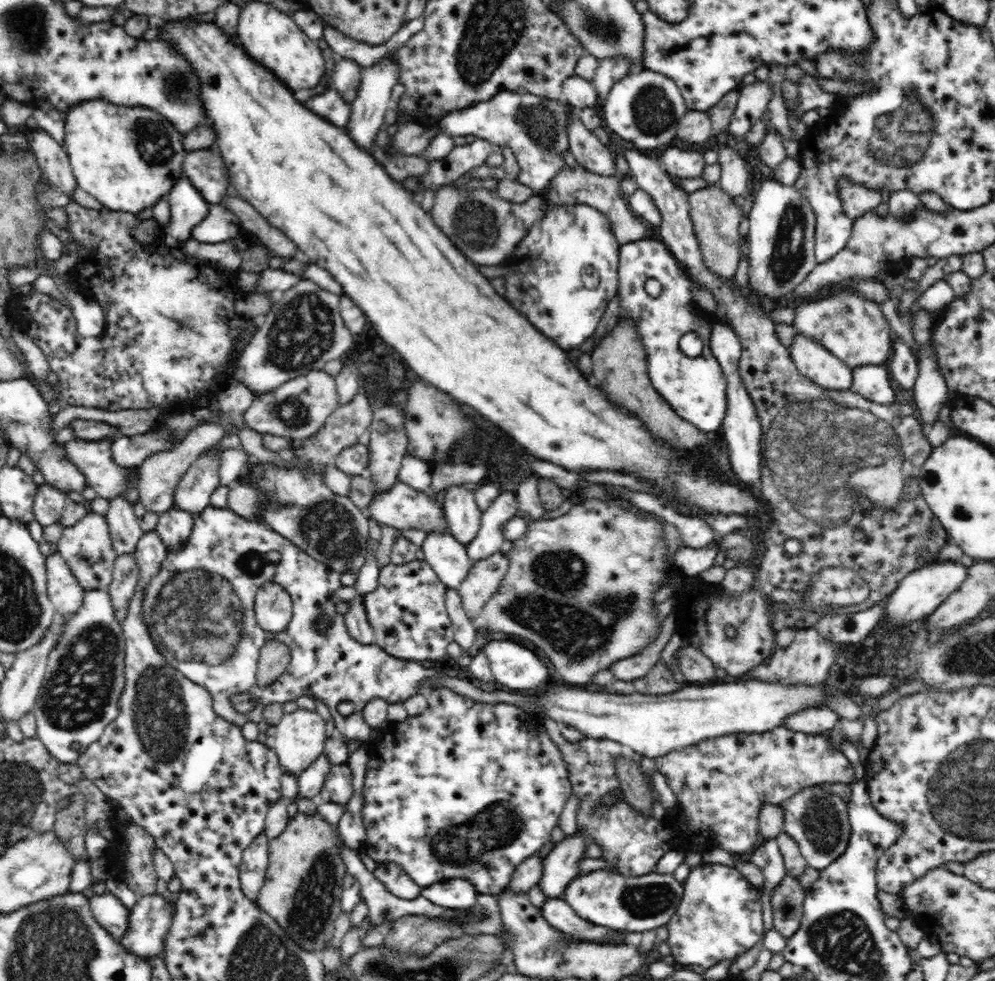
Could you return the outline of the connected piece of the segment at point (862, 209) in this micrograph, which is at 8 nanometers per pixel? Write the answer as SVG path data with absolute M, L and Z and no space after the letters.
M836 177L835 188L839 200L842 201L843 211L852 220L881 204L881 194L878 190L856 184L848 177Z

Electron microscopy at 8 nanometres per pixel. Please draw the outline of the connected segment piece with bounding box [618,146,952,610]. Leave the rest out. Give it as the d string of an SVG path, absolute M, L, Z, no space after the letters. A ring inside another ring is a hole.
M618 146L618 152L625 156L638 188L653 198L661 212L662 224L657 228L658 235L662 236L665 246L691 280L711 292L716 300L715 314L726 318L724 322L738 335L742 347L738 373L761 421L762 478L770 476L770 480L762 482L762 498L768 502L766 506L770 510L770 520L764 534L764 556L754 588L765 593L770 601L782 604L782 601L794 600L818 568L830 567L830 564L842 565L854 569L867 580L869 595L862 601L862 610L866 610L882 597L890 595L911 572L936 561L952 561L938 558L950 537L920 495L918 475L933 446L922 433L922 424L918 423L914 408L895 401L875 404L851 389L826 390L802 375L774 332L775 320L770 319L746 291L736 286L734 280L718 276L705 263L693 229L687 192L671 181L668 172L653 154L622 146ZM790 538L802 540L802 552L792 555L784 550L783 544Z

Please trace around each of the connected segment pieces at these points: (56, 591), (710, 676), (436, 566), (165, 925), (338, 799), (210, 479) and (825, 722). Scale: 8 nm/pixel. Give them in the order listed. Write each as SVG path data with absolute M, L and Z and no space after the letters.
M58 551L45 556L47 593L56 607L56 612L67 617L74 614L83 603L86 590L80 586L66 561Z
M690 644L676 651L676 660L680 662L680 670L685 682L711 684L717 682L715 664L701 651Z
M430 532L420 549L424 552L424 560L447 588L458 591L472 565L467 547L456 541L451 534Z
M148 893L138 897L137 903L132 908L126 935L117 939L126 949L132 950L137 956L156 959L165 958L165 943L168 939L170 927L176 916L177 904L170 903L164 896L157 893Z
M347 764L332 765L320 792L325 802L344 805L353 795L353 772Z
M215 447L208 448L190 466L190 469L184 474L182 481L178 484L178 488L176 488L176 494L174 494L174 502L172 504L174 509L182 509L196 517L204 508L210 505L212 492L220 486L220 474L218 474L218 470L221 456L222 454Z
M810 706L799 709L796 713L787 714L781 725L794 732L818 735L833 729L838 724L839 719L840 716L826 706Z

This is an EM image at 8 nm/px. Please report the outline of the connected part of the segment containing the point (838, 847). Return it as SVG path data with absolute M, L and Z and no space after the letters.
M819 785L803 788L782 804L783 828L794 836L808 866L822 871L846 850L851 835L847 801Z

